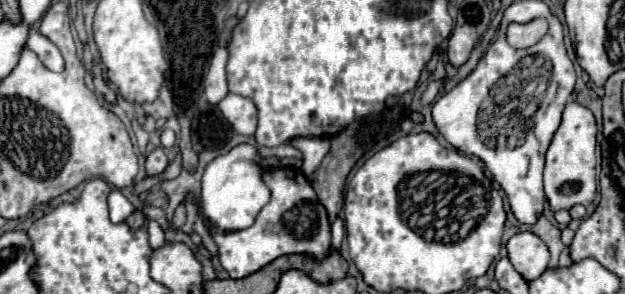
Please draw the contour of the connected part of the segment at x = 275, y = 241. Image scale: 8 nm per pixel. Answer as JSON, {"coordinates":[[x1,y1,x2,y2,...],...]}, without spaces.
{"coordinates":[[272,168,264,173,264,182,272,193,270,202,262,208,252,228,228,234,214,234,218,246,218,258,230,278,246,278,256,270,268,266,286,254,308,254,316,260,326,258,330,250,330,222,328,212,318,204,318,196,312,190,308,178,300,170]]}

